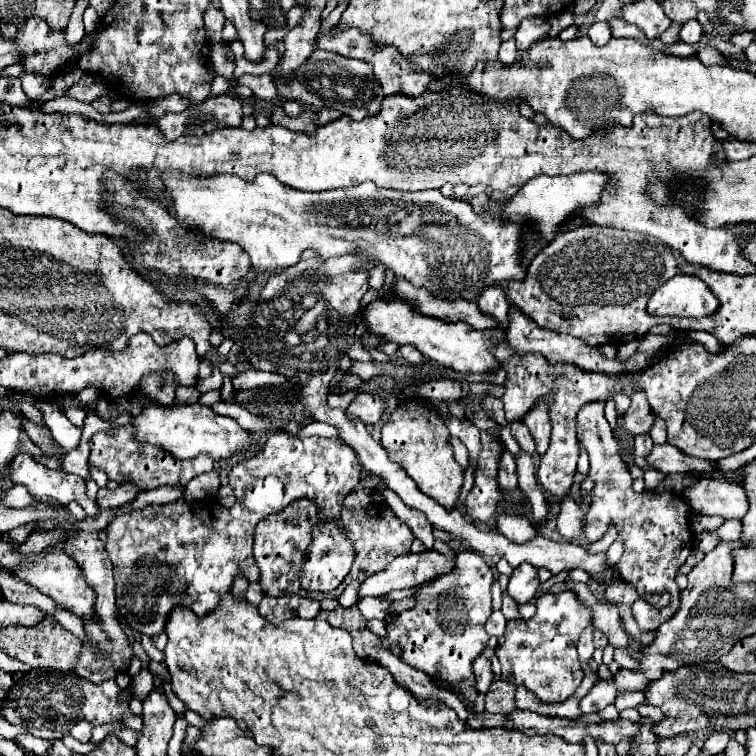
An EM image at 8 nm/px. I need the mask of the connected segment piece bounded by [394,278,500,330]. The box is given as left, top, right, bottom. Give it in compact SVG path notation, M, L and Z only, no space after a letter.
M400 278L394 282L394 288L398 292L398 298L416 306L420 314L434 316L444 322L466 322L478 330L492 330L500 326L494 316L480 312L476 302L468 302L464 298L458 298L458 300L436 298L428 290L416 288Z

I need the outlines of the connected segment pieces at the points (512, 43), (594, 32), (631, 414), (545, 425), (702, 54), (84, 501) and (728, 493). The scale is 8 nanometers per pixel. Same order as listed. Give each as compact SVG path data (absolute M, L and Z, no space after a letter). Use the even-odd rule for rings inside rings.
M508 40L502 44L500 52L498 52L498 58L504 62L504 64L512 64L516 60L516 40Z
M607 21L595 22L587 33L594 45L604 46L611 39L611 29Z
M634 392L630 396L630 410L624 414L622 422L630 434L648 434L654 424L654 414L646 402L644 392Z
M538 404L526 418L524 424L528 426L534 442L536 442L536 452L542 458L548 450L548 442L550 442L550 418L546 412L546 404Z
M702 48L702 50L698 52L698 58L700 58L700 62L706 64L706 66L712 66L712 64L728 64L726 58L724 58L718 50L714 50L714 48Z
M20 454L12 460L10 464L10 472L12 472L12 480L16 484L24 484L30 492L32 498L40 500L40 502L46 502L46 504L52 504L52 506L68 506L70 502L76 502L82 506L82 510L86 512L88 518L98 518L100 516L100 508L96 504L96 500L88 498L86 496L86 482L76 476L76 474L66 474L62 470L50 470L50 468L44 468L40 462L34 462L32 456L28 454Z
M700 478L688 492L682 492L688 506L700 514L718 514L722 518L744 518L748 512L748 496L738 480Z

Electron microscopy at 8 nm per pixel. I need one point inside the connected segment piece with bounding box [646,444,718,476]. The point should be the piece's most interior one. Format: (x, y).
(668, 458)

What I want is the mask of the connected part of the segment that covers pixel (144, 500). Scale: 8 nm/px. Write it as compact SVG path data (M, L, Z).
M169 485L160 486L153 490L141 491L138 498L121 506L121 510L137 510L142 509L150 504L167 504L174 502L182 497L184 491L183 486L172 487Z

